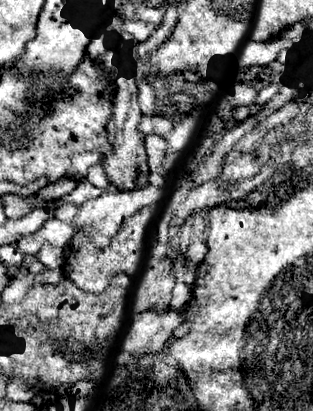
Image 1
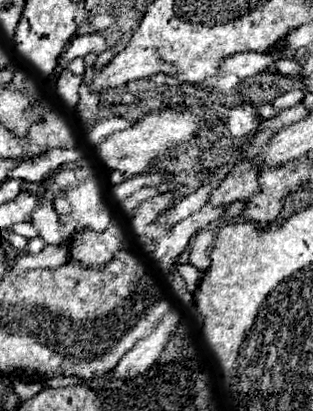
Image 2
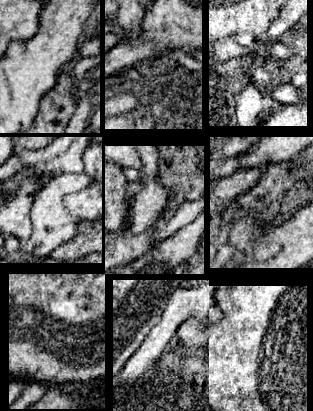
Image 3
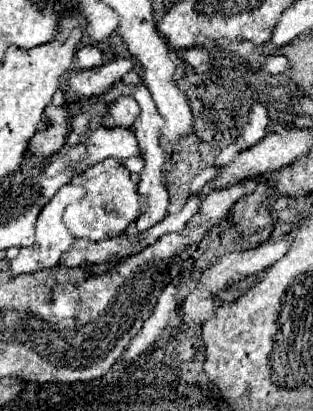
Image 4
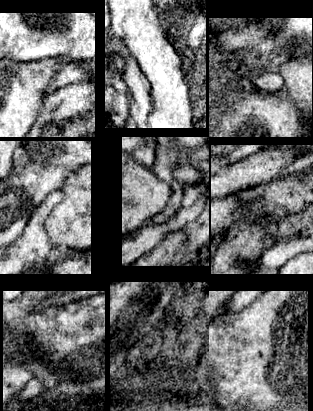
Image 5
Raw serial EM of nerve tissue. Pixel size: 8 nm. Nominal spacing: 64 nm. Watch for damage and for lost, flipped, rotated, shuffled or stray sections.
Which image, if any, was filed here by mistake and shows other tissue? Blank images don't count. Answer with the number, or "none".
none

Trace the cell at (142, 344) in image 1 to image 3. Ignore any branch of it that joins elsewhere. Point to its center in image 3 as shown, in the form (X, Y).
(192, 333)

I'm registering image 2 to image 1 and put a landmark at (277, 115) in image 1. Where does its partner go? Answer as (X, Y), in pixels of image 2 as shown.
(285, 128)

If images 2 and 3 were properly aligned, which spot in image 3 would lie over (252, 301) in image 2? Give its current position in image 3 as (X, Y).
(262, 302)

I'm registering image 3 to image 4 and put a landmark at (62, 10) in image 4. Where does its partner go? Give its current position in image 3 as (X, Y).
(58, 5)

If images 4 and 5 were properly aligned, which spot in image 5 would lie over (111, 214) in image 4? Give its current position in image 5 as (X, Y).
(128, 205)

